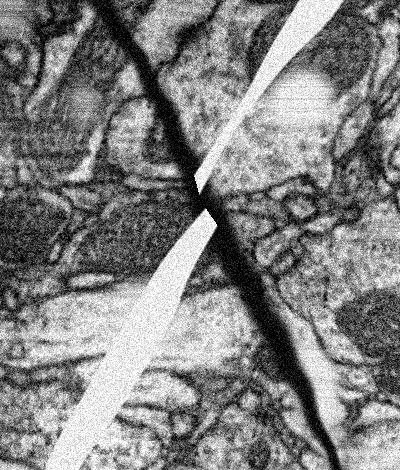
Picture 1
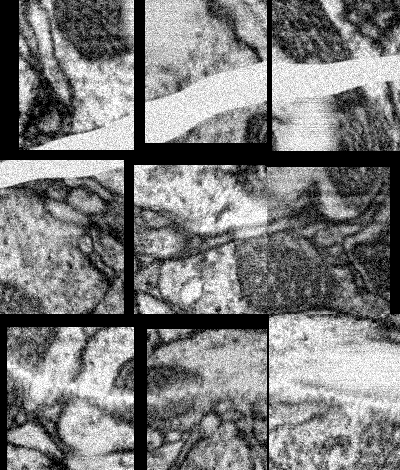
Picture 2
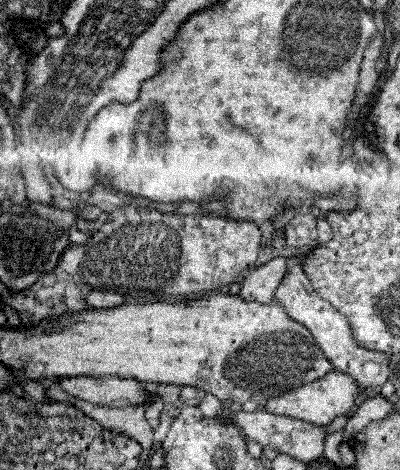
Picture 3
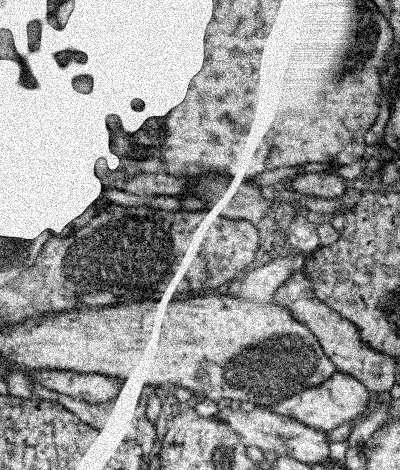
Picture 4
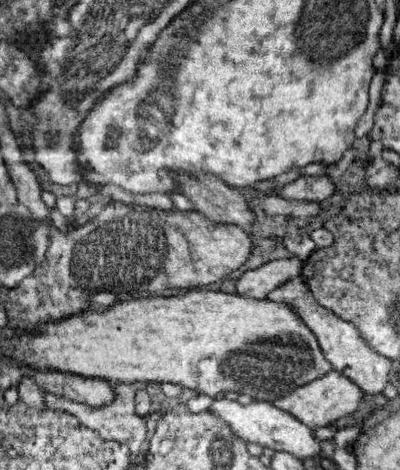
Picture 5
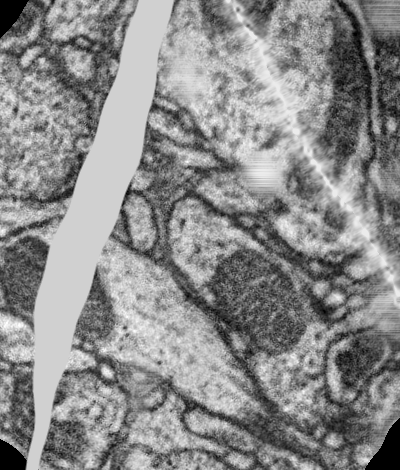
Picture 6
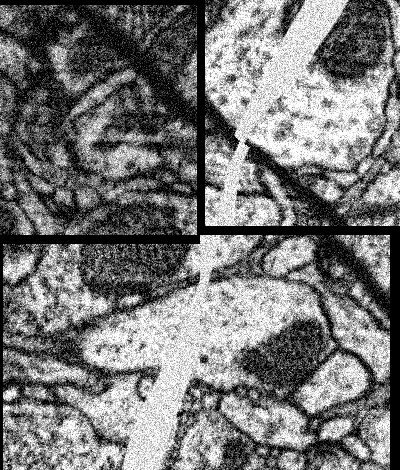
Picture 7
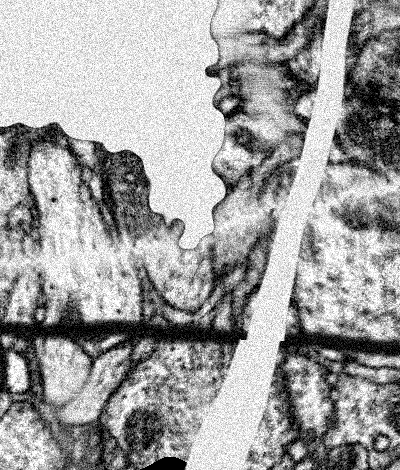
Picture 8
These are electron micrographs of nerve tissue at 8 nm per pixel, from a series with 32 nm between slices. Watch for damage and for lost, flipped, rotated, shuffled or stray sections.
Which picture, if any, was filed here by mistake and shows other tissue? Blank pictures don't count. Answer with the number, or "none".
none

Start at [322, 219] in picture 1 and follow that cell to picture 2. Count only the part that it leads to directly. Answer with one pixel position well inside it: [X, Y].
[64, 212]

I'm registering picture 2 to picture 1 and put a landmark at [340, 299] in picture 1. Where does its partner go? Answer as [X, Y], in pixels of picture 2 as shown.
[42, 288]

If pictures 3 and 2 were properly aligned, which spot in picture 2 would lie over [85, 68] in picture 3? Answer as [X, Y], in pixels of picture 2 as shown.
[315, 49]

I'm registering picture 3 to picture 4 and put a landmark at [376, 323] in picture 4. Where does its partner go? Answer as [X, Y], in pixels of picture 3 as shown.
[373, 320]

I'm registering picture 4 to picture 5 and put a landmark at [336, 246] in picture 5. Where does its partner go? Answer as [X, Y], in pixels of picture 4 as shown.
[340, 244]

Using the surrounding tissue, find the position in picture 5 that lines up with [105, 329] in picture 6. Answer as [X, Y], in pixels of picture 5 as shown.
[226, 372]

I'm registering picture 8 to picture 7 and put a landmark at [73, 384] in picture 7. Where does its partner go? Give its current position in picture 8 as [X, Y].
[8, 139]

